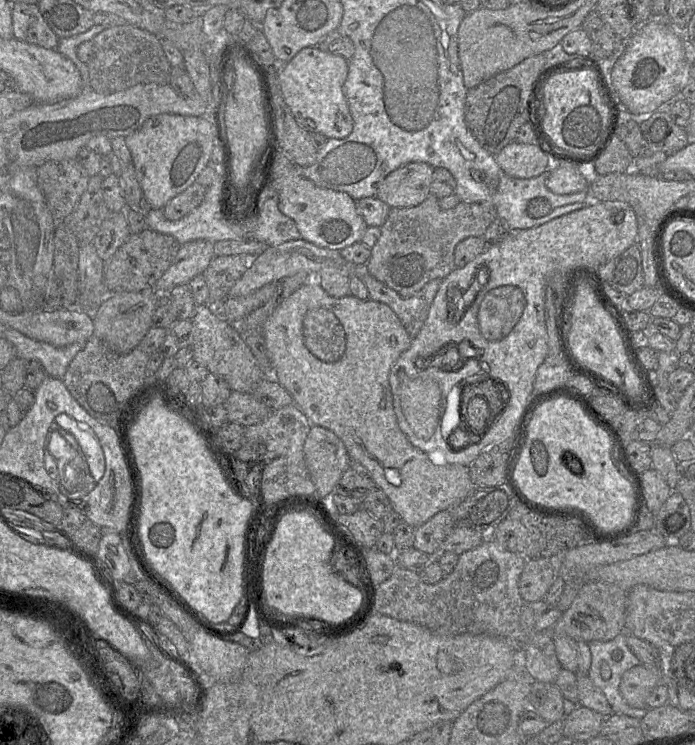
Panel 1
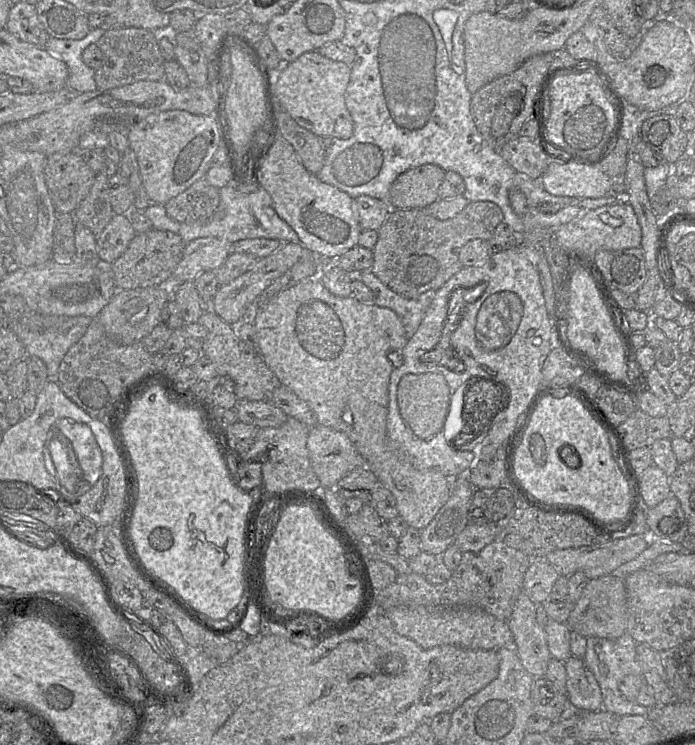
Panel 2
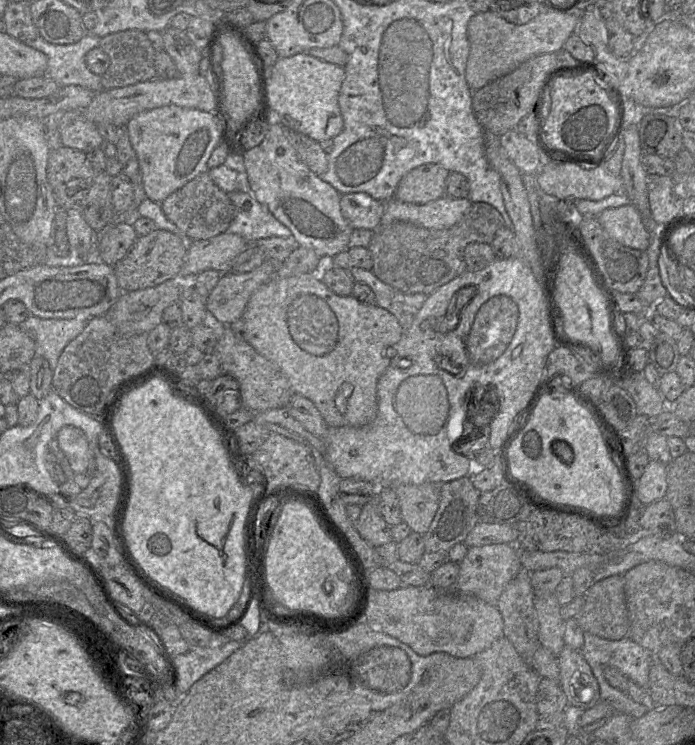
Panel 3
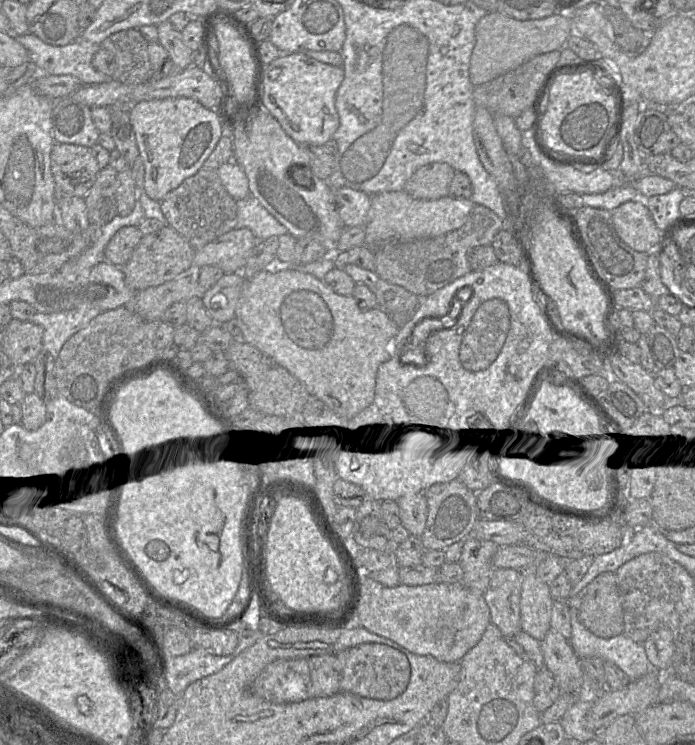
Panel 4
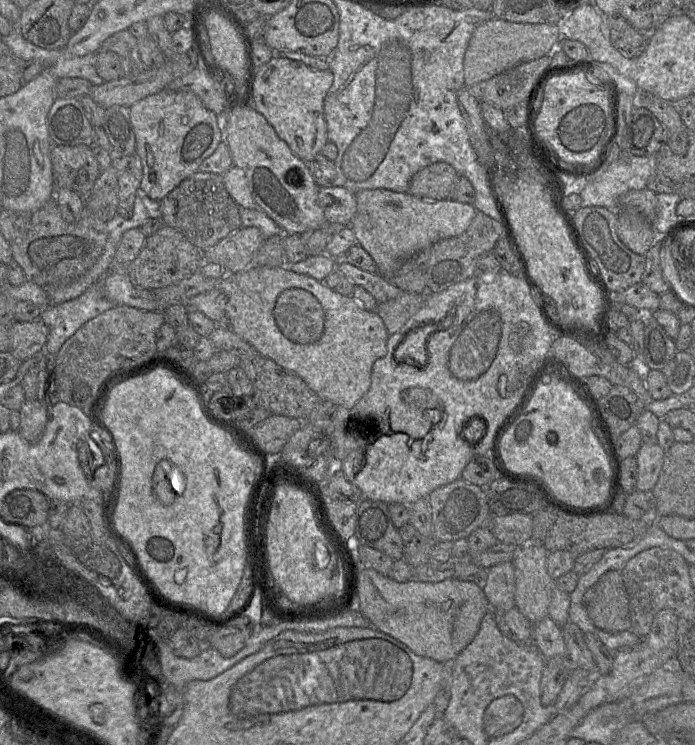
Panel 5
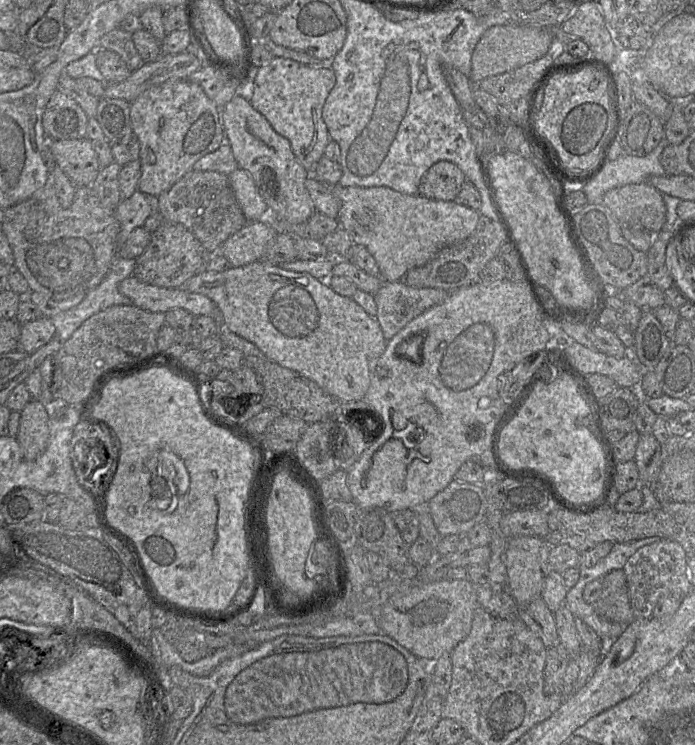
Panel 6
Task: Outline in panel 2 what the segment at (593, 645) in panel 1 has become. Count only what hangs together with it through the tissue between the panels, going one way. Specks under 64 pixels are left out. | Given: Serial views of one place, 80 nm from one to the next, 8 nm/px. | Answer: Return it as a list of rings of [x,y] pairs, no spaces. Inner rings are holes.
[[[627,633],[614,640],[598,637],[588,637],[586,640],[587,649],[583,661],[600,686],[603,709],[620,717],[627,715],[647,717],[650,708],[629,701],[619,690],[620,681],[625,676],[642,675],[642,668],[636,654],[637,643]]]

